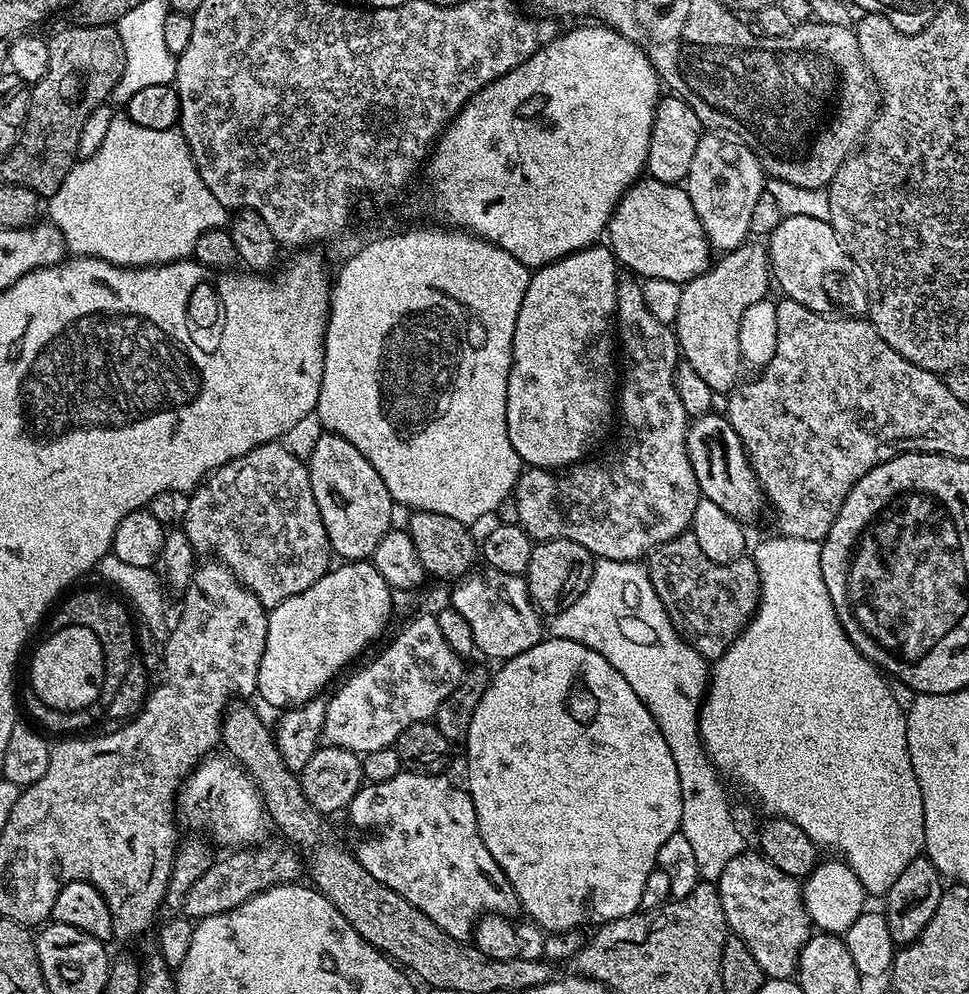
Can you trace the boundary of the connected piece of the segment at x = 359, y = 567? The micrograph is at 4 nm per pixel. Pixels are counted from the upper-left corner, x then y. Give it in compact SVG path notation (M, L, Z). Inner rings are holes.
M344 562L333 567L314 586L286 598L268 614L268 633L266 650L258 666L256 692L270 707L284 710L289 706L305 704L307 700L317 699L320 692L351 660L356 660L380 635L392 616L392 596L394 589L378 574L371 562Z

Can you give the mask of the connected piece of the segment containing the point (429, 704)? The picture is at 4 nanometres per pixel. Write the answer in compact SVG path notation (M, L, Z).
M435 615L414 617L372 664L358 669L333 696L327 697L323 743L357 754L393 747L406 726L435 717L438 706L458 686L465 671L462 657L446 646Z

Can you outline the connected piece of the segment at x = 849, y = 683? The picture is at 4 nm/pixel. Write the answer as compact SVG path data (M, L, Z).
M773 534L753 552L751 549L750 559L755 562L760 575L760 604L752 615L752 621L741 630L740 637L711 665L704 703L700 706L700 737L706 754L721 777L728 779L729 776L746 791L752 792L753 798L769 812L769 817L794 822L794 826L798 826L798 830L806 833L821 849L833 848L836 851L833 853L839 854L844 863L852 867L854 874L858 874L858 882L862 882L869 897L884 898L890 886L898 882L902 870L924 852L924 799L906 742L907 715L894 702L885 673L871 664L850 642L846 630L842 630L830 590L826 590L826 582L822 582L820 545L821 541L810 538Z

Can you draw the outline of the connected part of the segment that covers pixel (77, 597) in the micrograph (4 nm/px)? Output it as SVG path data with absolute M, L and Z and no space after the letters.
M73 591L51 613L51 616L53 615L53 625L56 628L65 628L71 624L84 624L86 630L90 630L94 634L94 638L98 638L98 642L102 646L102 658L104 659L104 685L100 687L98 703L103 709L108 705L108 700L112 700L112 692L116 692L116 684L120 684L120 676L124 676L124 668L128 668L128 656L132 656L132 647L138 643L136 628L132 625L134 616L129 605L123 599L117 598L107 591L104 591L105 593L75 592Z

